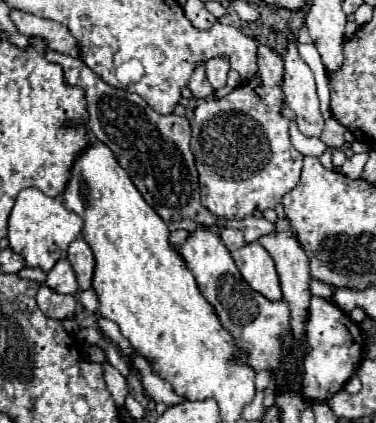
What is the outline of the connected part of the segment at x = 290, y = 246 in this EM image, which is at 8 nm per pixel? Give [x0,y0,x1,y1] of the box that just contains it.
[259,220,311,340]

